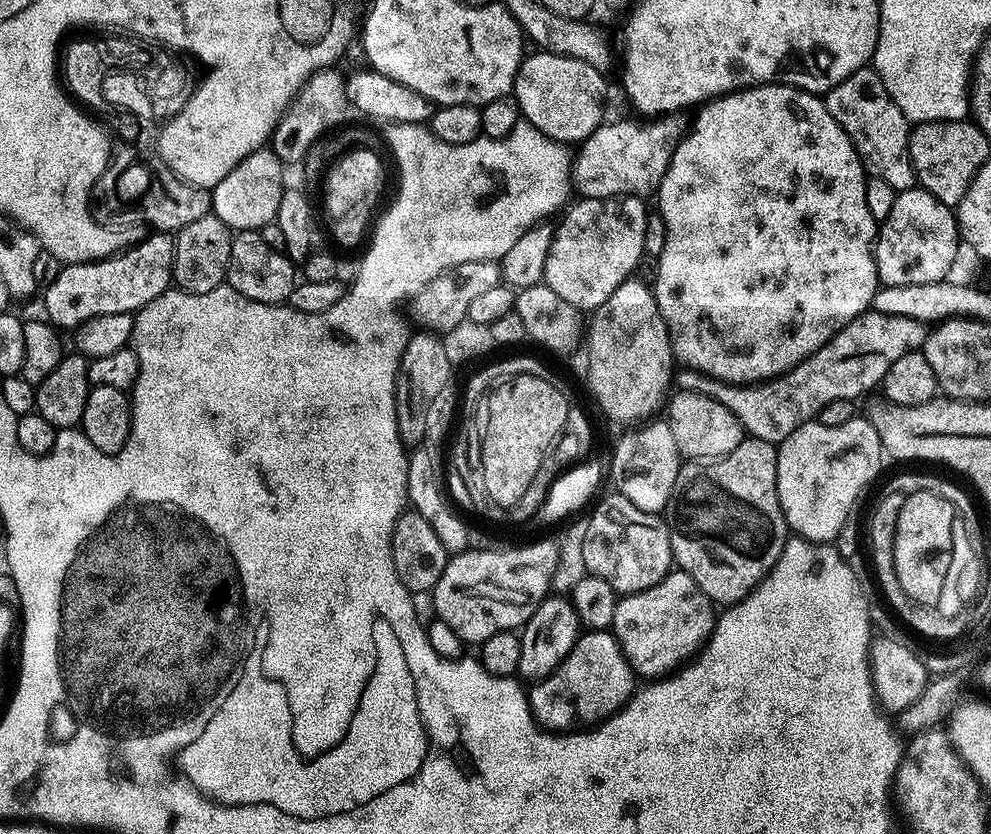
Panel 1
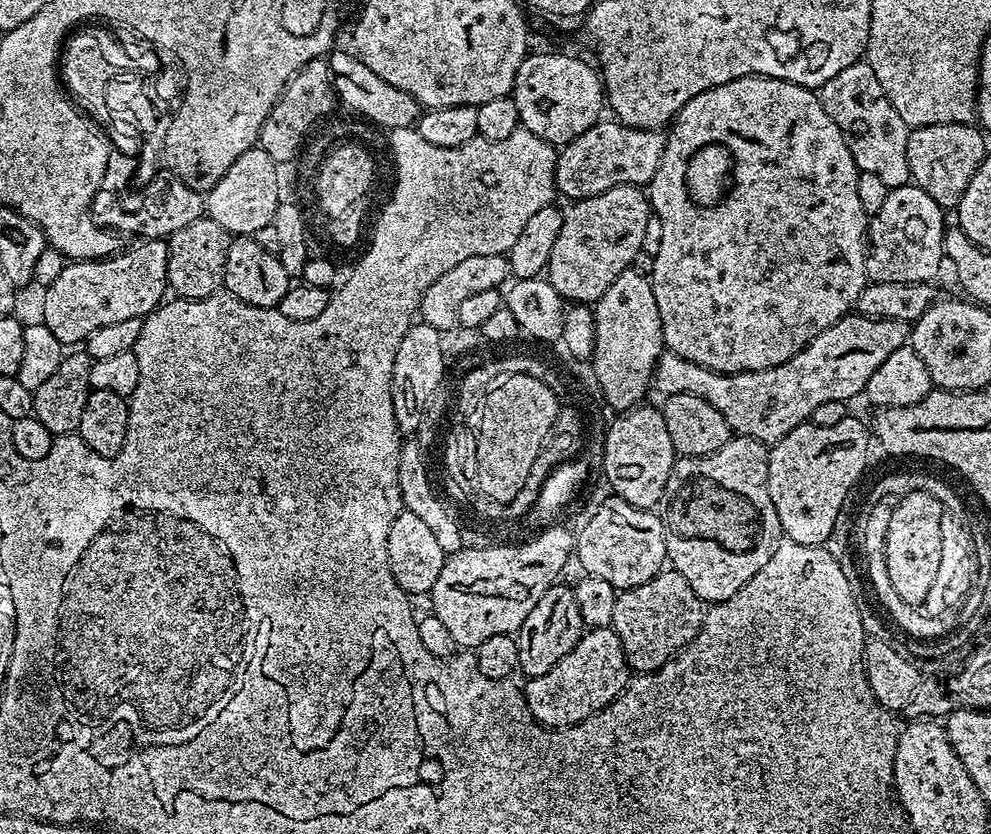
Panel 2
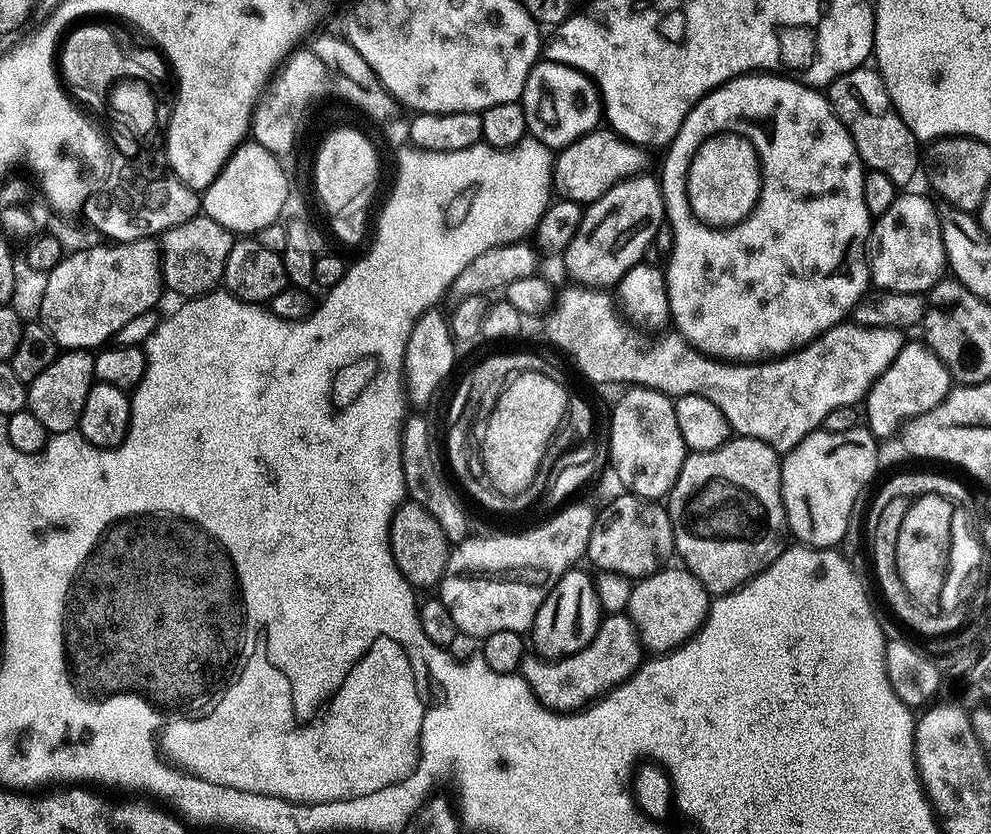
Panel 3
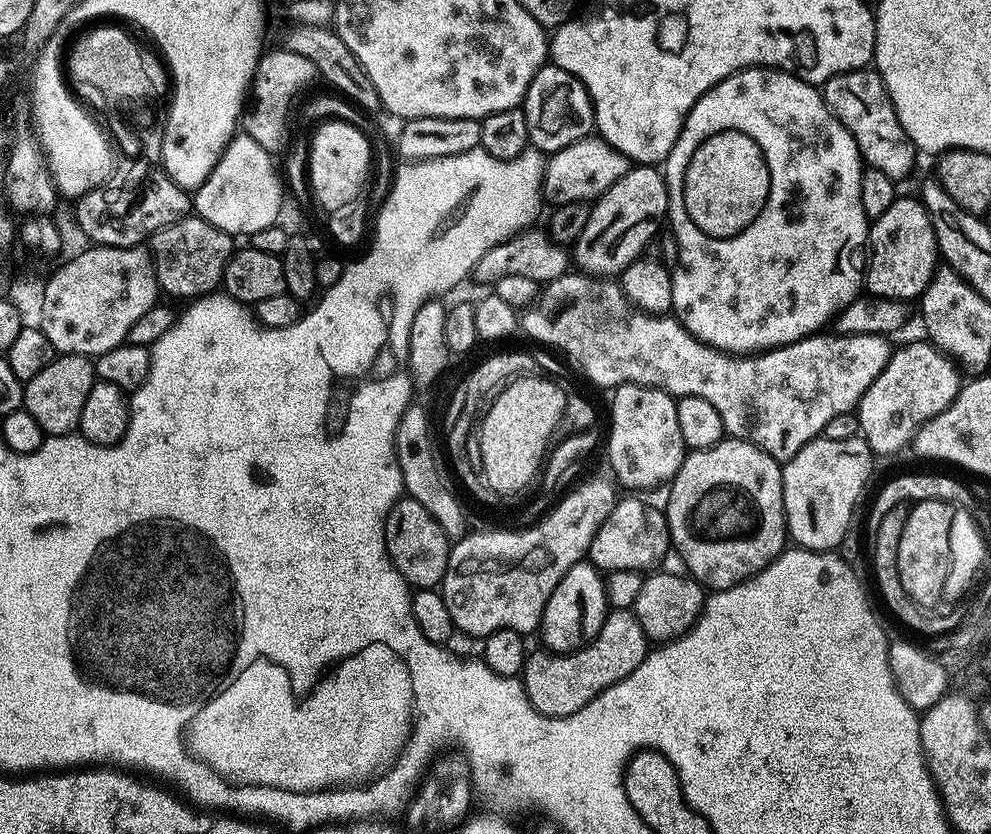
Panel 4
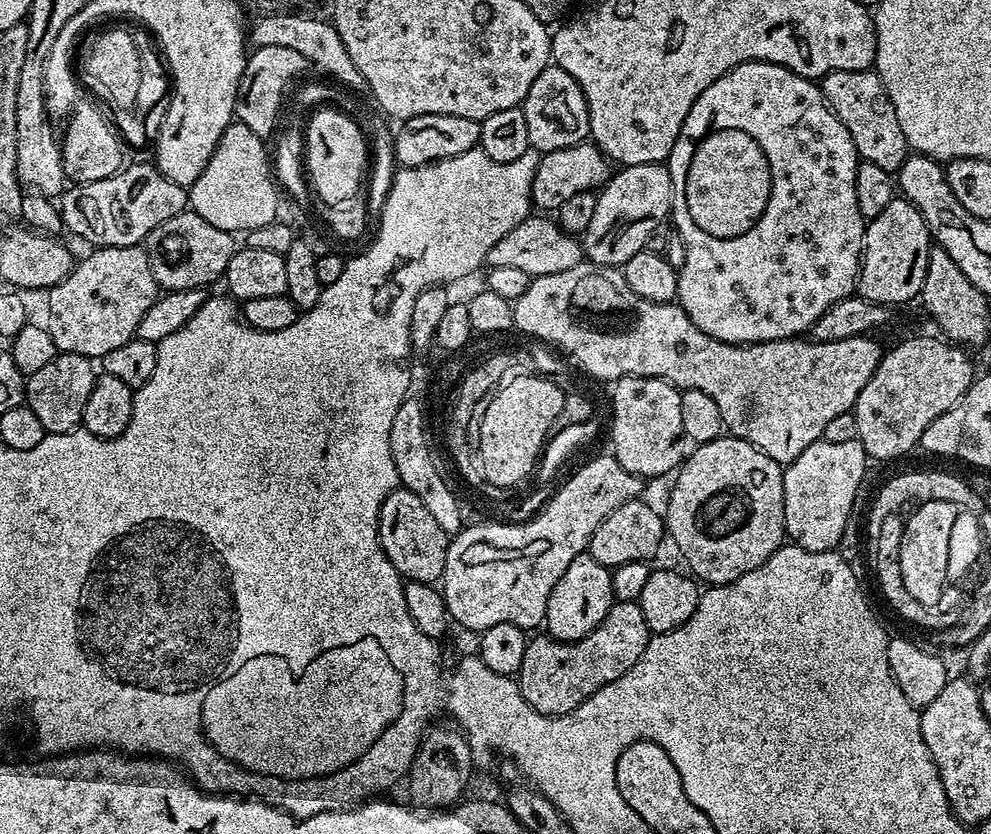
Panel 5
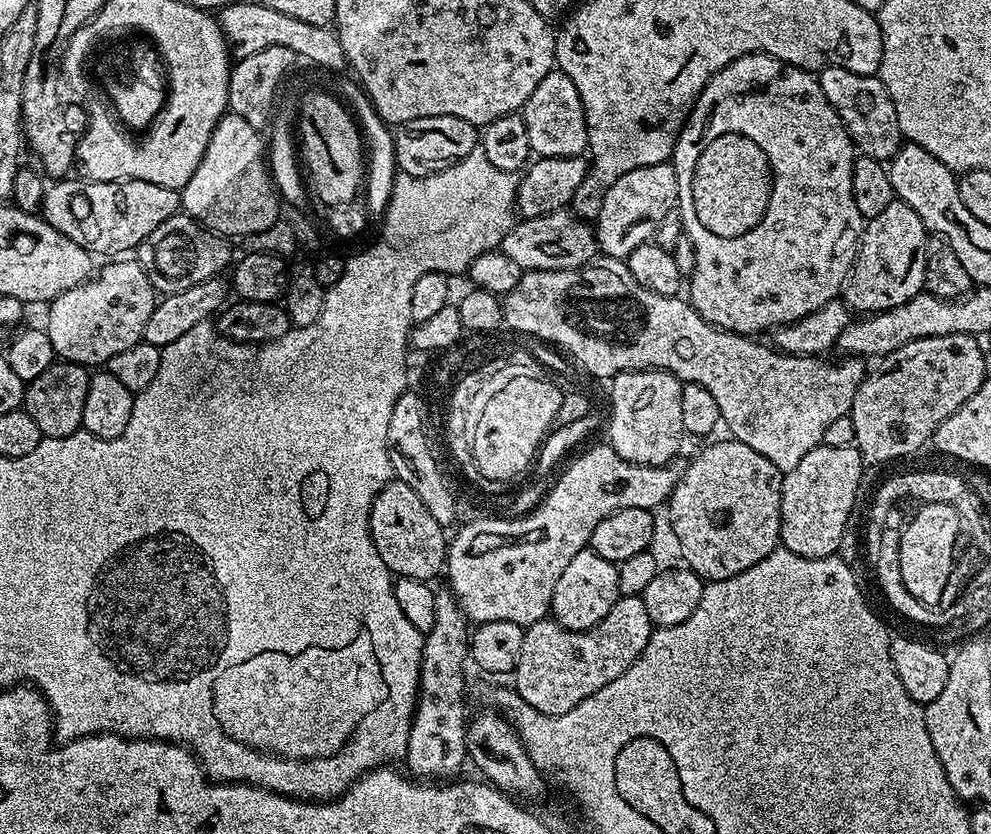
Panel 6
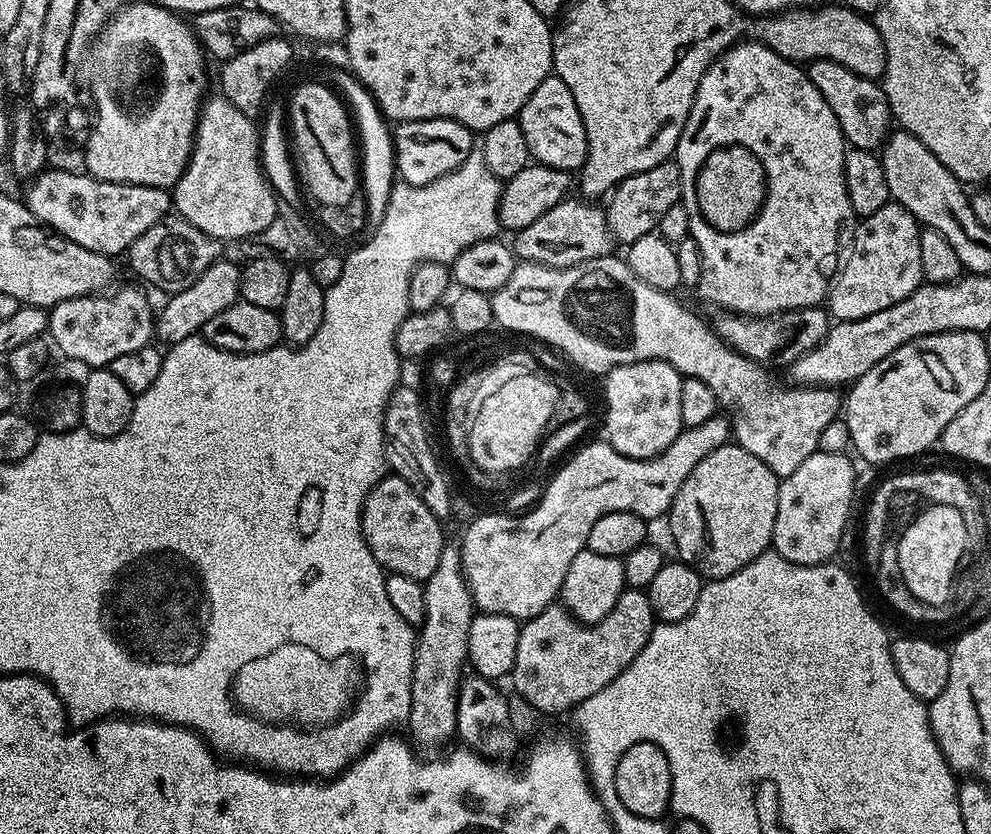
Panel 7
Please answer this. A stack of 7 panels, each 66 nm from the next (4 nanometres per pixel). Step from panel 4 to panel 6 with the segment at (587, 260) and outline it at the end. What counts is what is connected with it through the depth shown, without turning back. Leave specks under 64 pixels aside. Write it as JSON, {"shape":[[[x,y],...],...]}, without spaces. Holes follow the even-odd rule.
{"shape":[[[671,163],[646,166],[622,174],[604,191],[604,201],[598,218],[594,221],[597,249],[603,255],[613,256],[616,260],[624,260],[631,252],[638,250],[638,246],[649,243],[653,239],[653,236],[650,235],[650,226],[634,228],[636,220],[640,220],[640,214],[646,214],[646,212],[667,214],[672,208],[677,207],[677,198],[678,182]],[[610,204],[620,204],[620,206],[610,208]],[[632,204],[638,204],[638,206],[632,206]]]}

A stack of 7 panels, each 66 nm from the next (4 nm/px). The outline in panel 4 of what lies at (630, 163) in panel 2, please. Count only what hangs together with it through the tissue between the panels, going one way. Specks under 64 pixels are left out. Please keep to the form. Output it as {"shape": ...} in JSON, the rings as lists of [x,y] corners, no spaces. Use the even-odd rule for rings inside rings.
{"shape":[[[596,134],[583,136],[578,142],[551,153],[542,168],[542,196],[552,202],[592,202],[603,196],[618,178],[628,173],[630,160],[614,145]]]}

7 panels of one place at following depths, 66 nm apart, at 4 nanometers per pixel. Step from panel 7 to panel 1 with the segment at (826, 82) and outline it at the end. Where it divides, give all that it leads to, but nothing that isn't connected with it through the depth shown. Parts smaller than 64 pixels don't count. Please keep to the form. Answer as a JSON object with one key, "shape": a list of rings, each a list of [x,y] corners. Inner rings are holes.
{"shape":[[[859,68],[828,89],[823,101],[826,110],[830,110],[830,118],[834,118],[834,122],[838,122],[838,126],[842,126],[842,130],[850,138],[868,176],[877,176],[882,178],[882,182],[890,182],[897,193],[917,187],[916,171],[908,156],[910,122],[904,117],[903,110],[897,106],[894,98],[890,98],[886,86],[882,86],[882,78],[875,68]]]}

